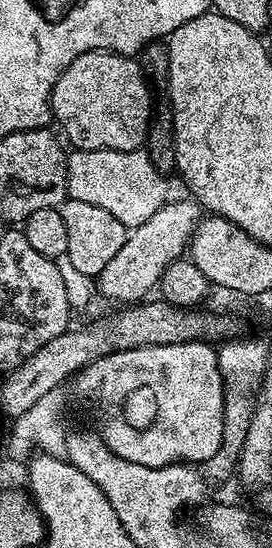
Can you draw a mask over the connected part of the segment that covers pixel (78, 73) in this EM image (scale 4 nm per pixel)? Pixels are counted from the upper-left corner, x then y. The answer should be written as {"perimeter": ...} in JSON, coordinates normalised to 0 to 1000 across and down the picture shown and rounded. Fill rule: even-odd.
{"perimeter":[[[360,91],[290,99],[232,128],[195,159],[188,212],[224,224],[235,254],[272,272],[500,277],[529,265],[570,192],[504,113],[482,102]]]}

